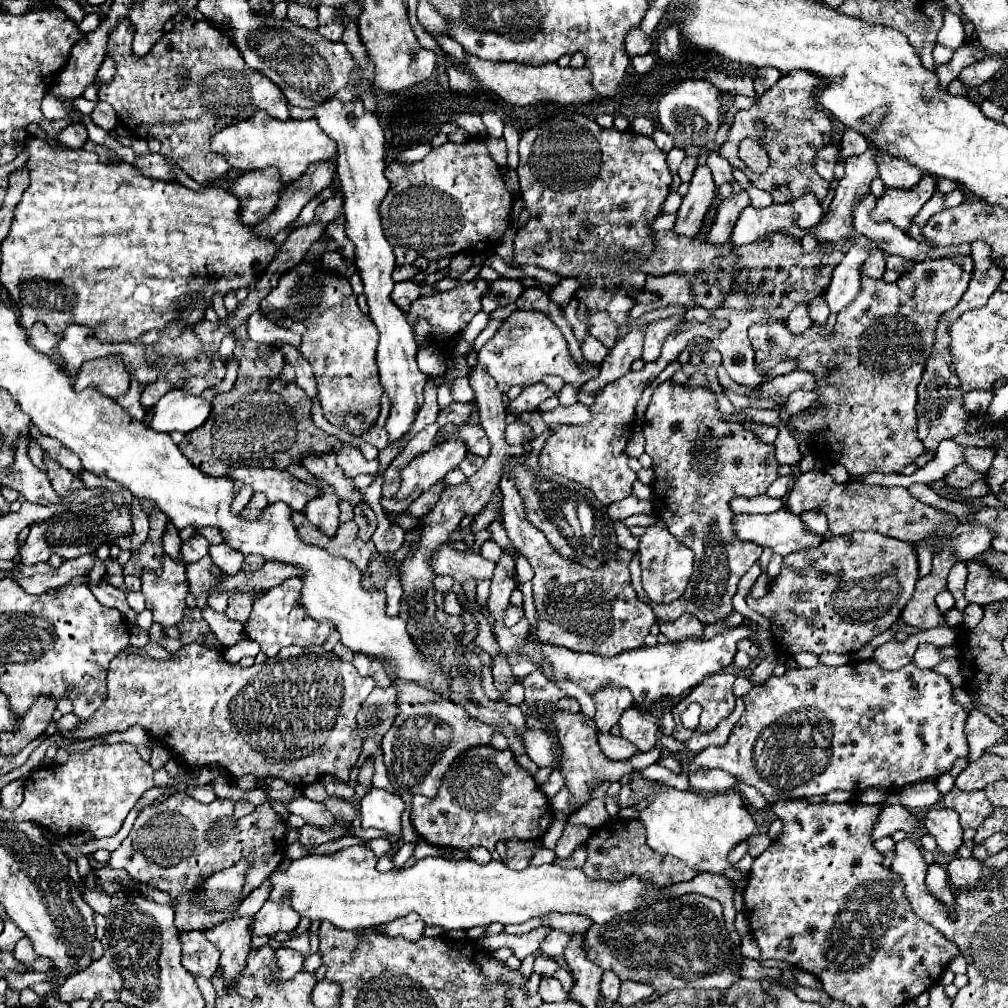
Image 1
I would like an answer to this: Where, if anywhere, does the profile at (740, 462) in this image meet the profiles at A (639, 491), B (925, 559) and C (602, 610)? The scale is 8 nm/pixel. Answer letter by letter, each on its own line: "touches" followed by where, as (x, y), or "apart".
A: touches (653, 492)
B: apart
C: touches (638, 596)

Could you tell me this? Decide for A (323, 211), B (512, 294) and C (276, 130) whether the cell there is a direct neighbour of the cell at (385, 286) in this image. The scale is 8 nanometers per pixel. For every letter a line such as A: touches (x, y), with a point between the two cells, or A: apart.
A: touches (343, 201)
B: apart
C: touches (322, 129)

